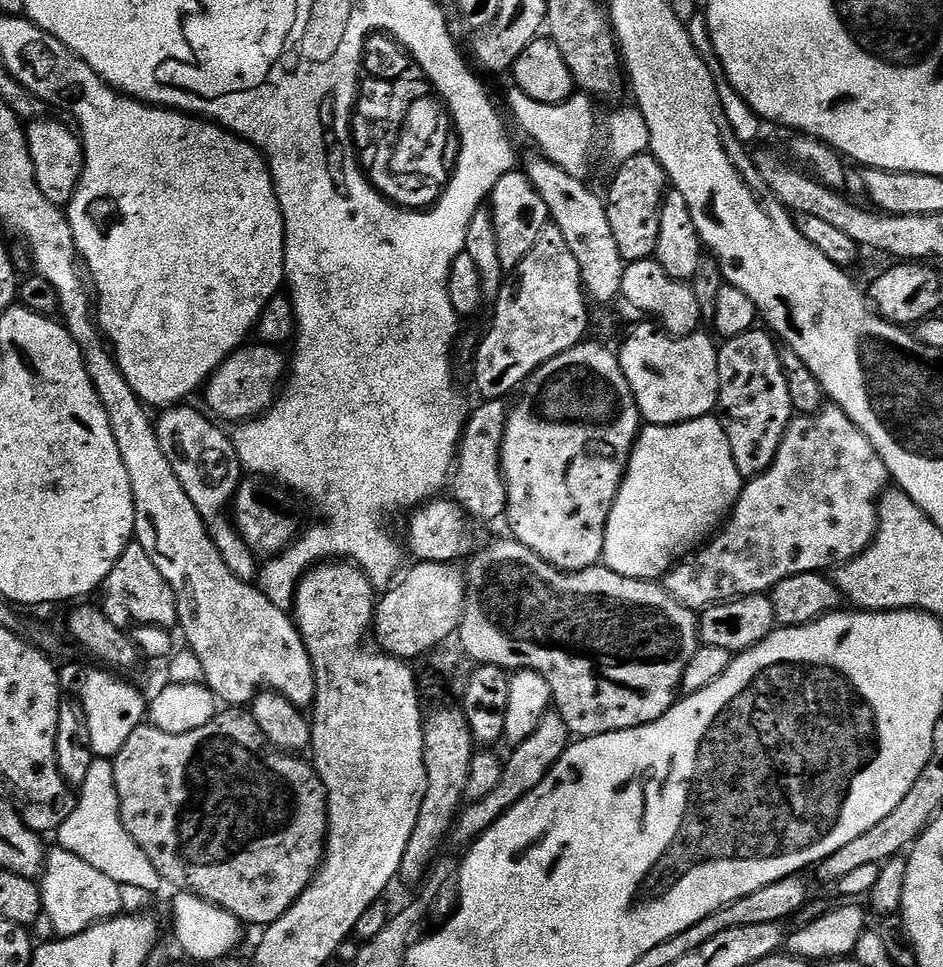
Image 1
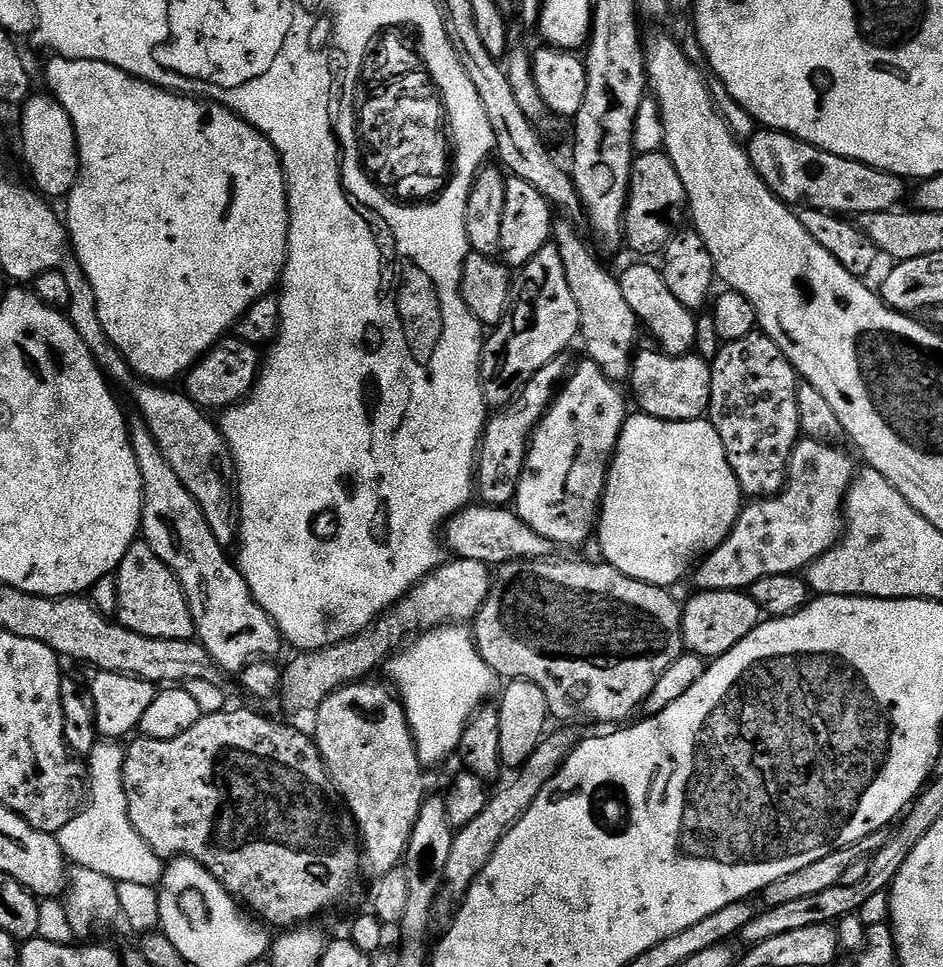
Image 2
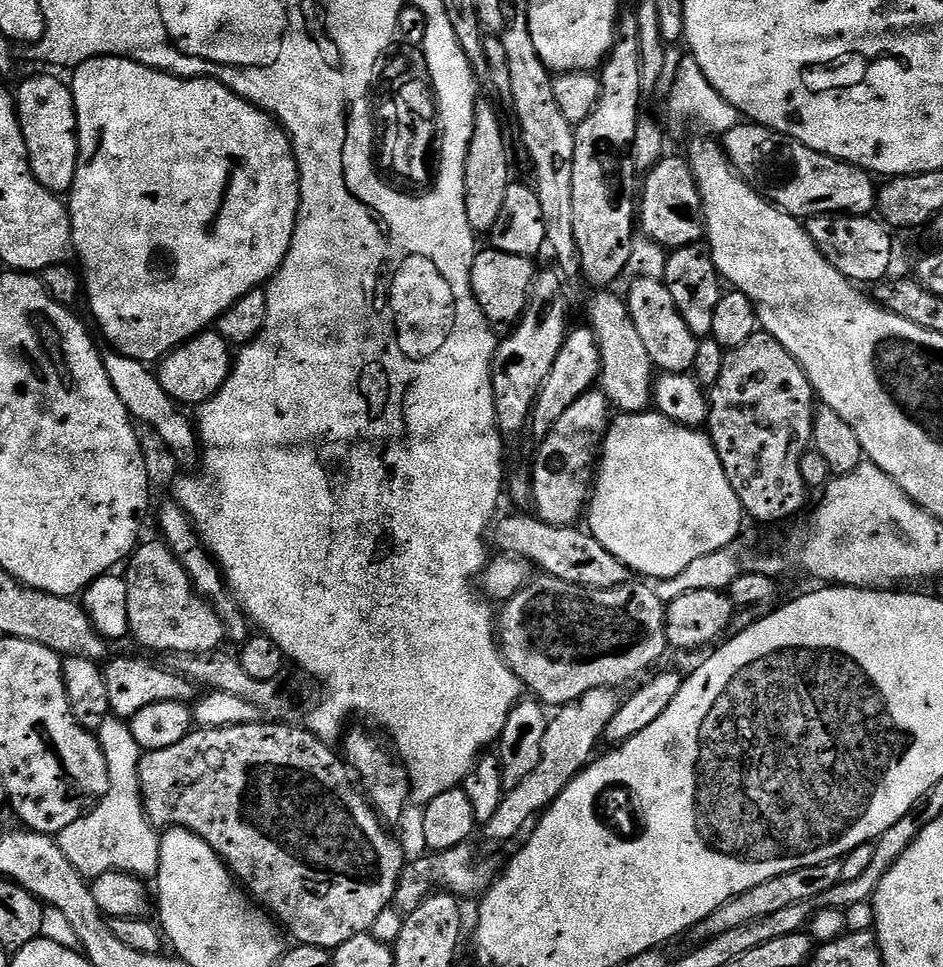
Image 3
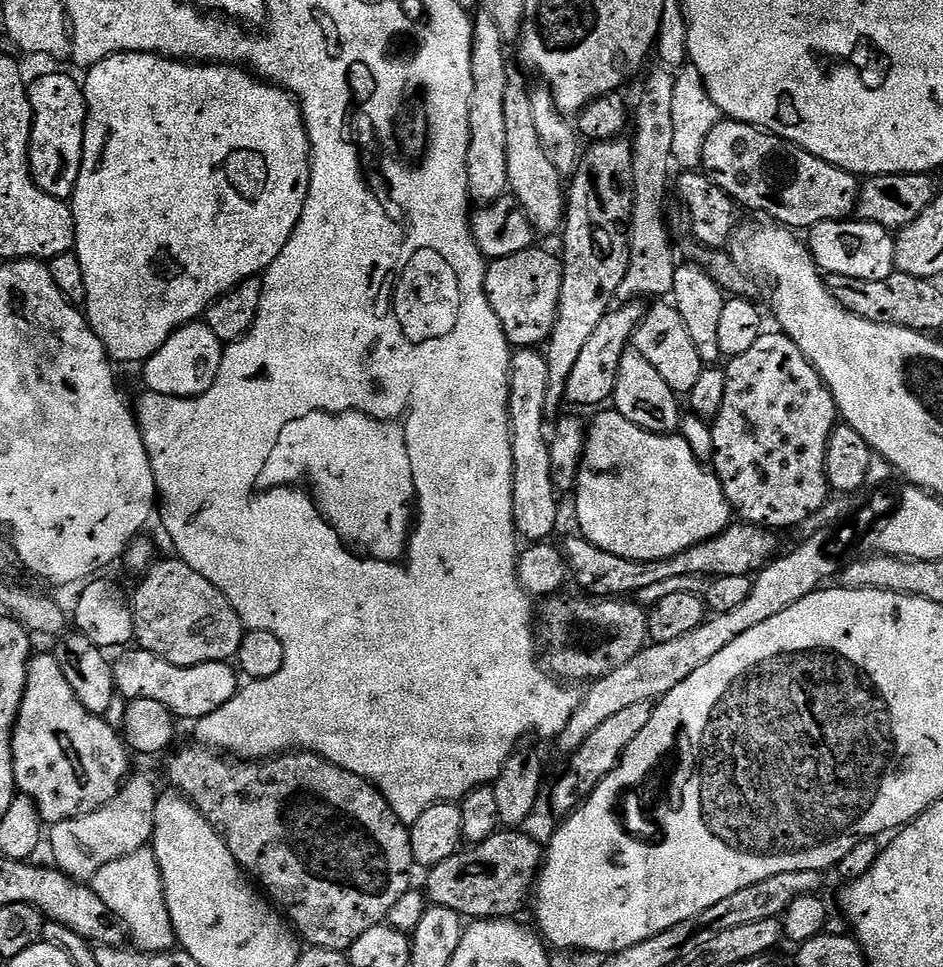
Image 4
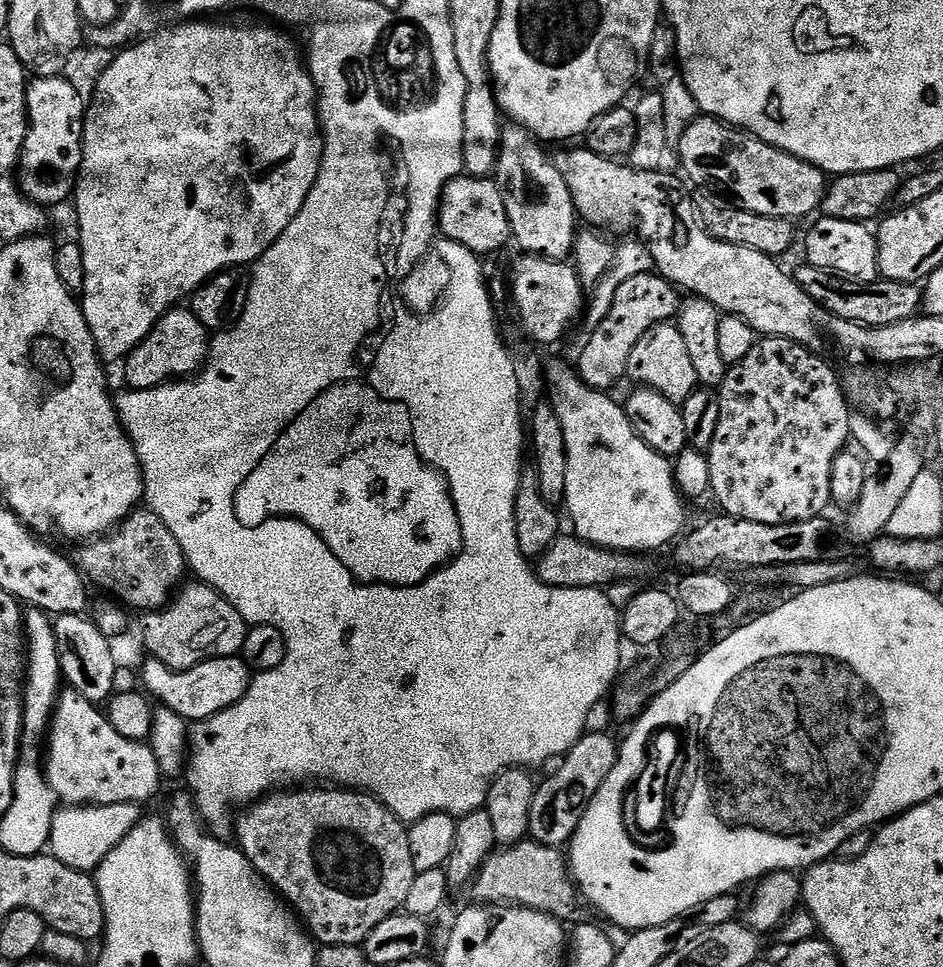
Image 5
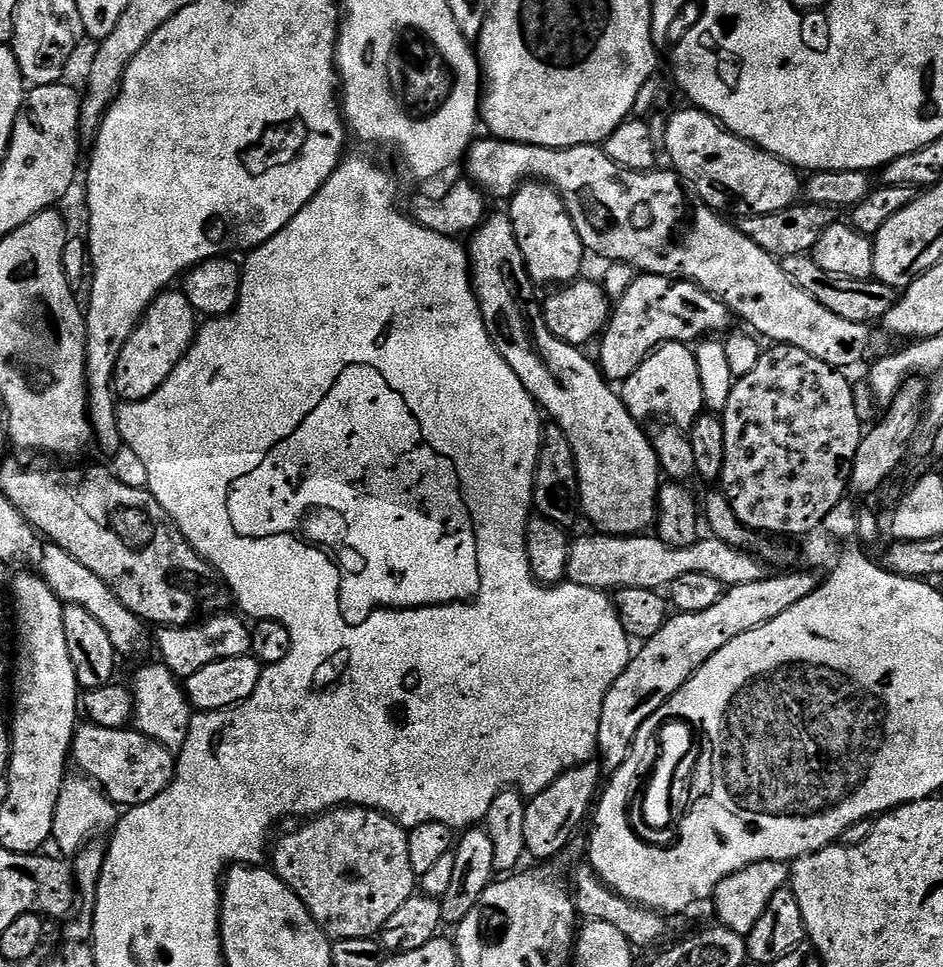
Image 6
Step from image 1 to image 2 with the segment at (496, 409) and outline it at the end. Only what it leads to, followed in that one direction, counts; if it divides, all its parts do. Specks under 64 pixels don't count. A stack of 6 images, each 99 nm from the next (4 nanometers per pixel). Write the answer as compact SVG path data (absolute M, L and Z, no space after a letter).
M556 356L521 390L511 404L493 411L489 415L480 438L480 451L476 457L476 474L474 488L479 499L485 504L508 506L516 499L520 475L524 472L524 463L528 457L528 442L532 439L532 431L546 414L546 410L556 398L566 377L570 372L569 357Z

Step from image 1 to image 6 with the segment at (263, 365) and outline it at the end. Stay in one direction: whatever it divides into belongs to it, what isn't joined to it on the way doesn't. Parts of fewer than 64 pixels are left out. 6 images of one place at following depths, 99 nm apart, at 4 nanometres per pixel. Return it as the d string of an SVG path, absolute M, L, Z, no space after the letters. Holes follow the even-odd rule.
M165 290L149 306L144 317L132 331L116 363L114 391L121 401L150 398L170 378L180 359L192 347L198 331L198 313L190 306L183 291ZM177 291L177 292L176 292Z

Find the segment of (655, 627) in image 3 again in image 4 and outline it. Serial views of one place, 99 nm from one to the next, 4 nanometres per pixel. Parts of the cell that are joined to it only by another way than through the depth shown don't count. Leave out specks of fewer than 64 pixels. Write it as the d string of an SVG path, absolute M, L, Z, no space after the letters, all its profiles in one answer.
M557 594L545 599L538 608L538 623L534 631L538 637L539 647L542 649L542 660L551 675L564 682L584 680L591 682L599 680L601 676L618 670L634 654L638 654L649 643L648 614L641 605L628 598L597 598L587 594L564 596Z

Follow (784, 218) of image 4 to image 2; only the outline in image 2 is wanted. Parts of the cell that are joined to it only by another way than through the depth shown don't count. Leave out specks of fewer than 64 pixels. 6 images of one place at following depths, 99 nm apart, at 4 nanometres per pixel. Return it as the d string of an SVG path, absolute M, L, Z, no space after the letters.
M758 130L747 141L746 151L754 170L764 180L764 184L771 192L789 206L807 206L817 208L823 212L843 214L848 218L875 212L891 212L904 200L905 177L892 176L888 172L879 172L877 168L866 166L857 160L842 158L838 154L830 154L826 150L816 148L804 140L785 132Z

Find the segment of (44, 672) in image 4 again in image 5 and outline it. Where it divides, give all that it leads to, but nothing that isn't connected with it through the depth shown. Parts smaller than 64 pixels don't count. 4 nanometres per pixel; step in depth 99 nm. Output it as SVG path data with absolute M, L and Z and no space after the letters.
M71 690L61 695L46 736L46 775L57 801L68 806L139 806L159 794L162 781L160 758L153 745L122 738L97 705Z

